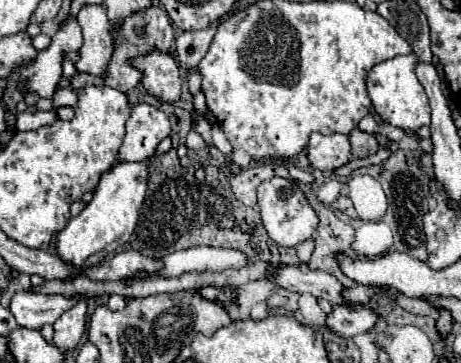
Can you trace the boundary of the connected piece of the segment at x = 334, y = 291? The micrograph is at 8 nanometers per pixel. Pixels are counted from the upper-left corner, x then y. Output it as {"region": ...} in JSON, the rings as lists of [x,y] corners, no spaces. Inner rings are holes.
{"region":[[[281,266],[279,274],[275,278],[277,284],[281,284],[283,288],[291,290],[291,292],[309,292],[313,294],[315,298],[325,298],[329,300],[331,304],[339,304],[339,306],[349,306],[353,308],[355,304],[351,302],[345,302],[343,298],[343,290],[345,286],[335,278],[331,276],[329,272],[321,272],[321,270],[307,270],[307,268],[297,268],[297,266]]]}

